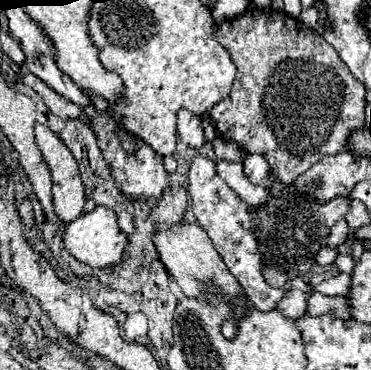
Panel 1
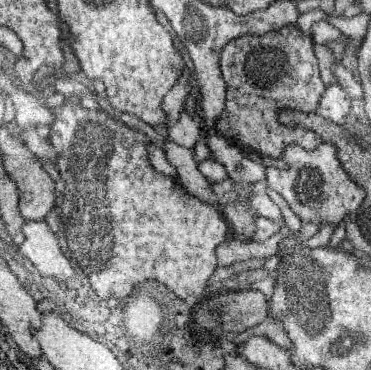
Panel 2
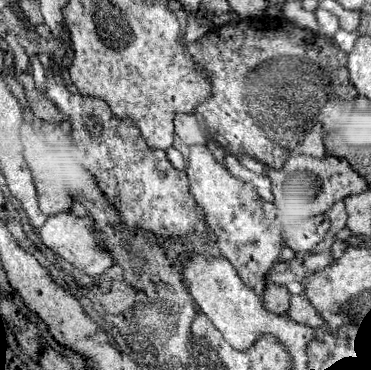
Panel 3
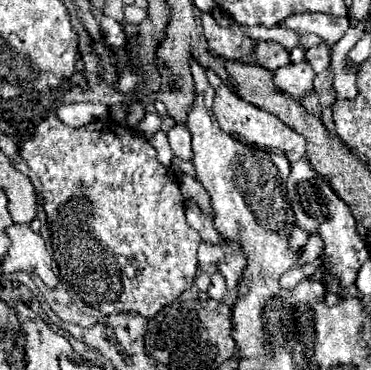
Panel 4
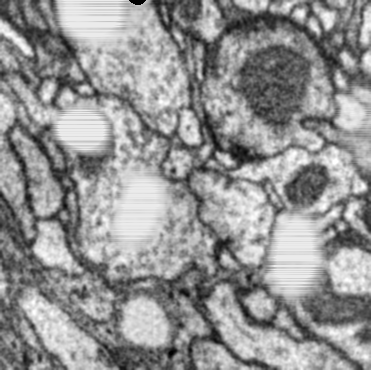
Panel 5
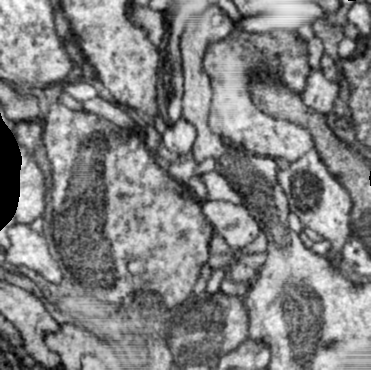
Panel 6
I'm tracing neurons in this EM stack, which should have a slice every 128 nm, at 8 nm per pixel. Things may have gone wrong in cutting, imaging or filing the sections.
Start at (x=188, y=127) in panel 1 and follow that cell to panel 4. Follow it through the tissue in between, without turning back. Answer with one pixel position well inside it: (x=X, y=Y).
(x=180, y=136)

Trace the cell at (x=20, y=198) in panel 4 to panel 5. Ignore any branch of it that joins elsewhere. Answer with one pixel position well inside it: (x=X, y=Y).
(x=47, y=198)

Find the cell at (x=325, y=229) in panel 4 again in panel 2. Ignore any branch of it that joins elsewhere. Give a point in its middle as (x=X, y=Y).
(x=315, y=186)

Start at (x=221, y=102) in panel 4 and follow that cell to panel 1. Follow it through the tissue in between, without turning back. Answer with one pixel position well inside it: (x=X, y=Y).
(x=293, y=93)

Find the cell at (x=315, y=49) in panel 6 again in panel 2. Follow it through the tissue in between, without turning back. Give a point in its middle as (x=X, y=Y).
(x=327, y=60)

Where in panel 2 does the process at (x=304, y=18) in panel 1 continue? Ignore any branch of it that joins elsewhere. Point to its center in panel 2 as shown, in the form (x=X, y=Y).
(x=323, y=33)

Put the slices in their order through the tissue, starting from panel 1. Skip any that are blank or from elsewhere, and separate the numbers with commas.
1, 3, 5, 2, 6, 4

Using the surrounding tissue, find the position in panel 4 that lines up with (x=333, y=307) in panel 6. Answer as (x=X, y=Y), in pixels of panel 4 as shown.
(x=333, y=315)

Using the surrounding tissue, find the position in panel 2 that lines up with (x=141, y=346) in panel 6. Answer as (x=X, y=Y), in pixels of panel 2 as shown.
(x=136, y=347)

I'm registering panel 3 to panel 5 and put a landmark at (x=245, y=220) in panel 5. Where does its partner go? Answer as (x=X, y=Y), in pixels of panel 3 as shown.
(x=245, y=219)

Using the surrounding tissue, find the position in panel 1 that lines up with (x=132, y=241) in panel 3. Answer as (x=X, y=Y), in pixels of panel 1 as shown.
(x=125, y=235)

